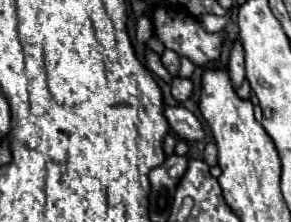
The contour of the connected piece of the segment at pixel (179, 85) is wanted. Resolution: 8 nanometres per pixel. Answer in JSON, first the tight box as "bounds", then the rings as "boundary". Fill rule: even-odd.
{"bounds":[172,76,194,102],"boundary":[[[178,76],[174,78],[174,82],[172,82],[172,94],[174,94],[174,98],[176,98],[178,102],[188,100],[188,98],[192,96],[192,90],[194,90],[194,86],[192,86],[190,80],[178,78]]]}

